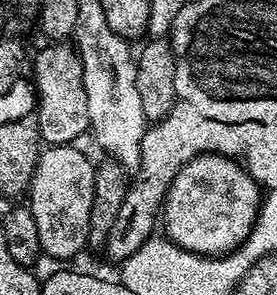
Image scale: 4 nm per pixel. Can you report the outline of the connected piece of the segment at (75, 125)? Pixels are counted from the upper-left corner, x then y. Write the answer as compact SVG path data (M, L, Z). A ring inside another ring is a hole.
M48 43L34 57L34 78L40 106L36 109L34 124L38 137L45 146L71 145L89 132L86 88L83 87L83 67L77 50L68 43Z

